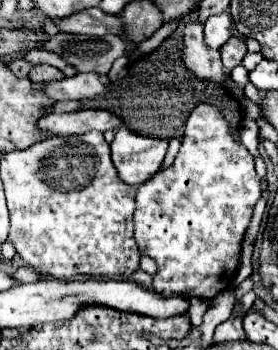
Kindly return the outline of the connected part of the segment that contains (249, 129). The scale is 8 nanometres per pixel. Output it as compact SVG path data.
M245 121L241 131L239 131L239 137L241 137L241 143L253 153L257 155L259 153L259 133L257 133L257 125L255 121Z

